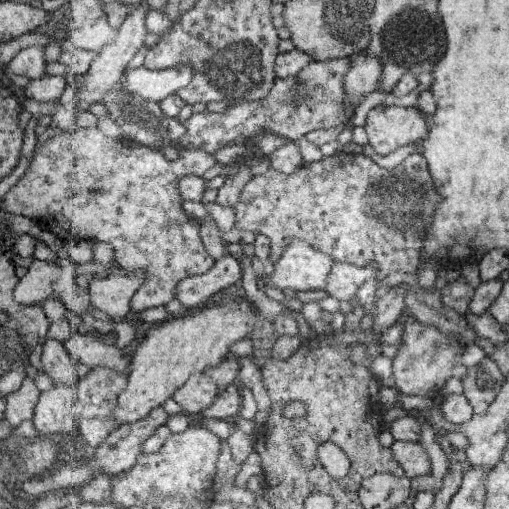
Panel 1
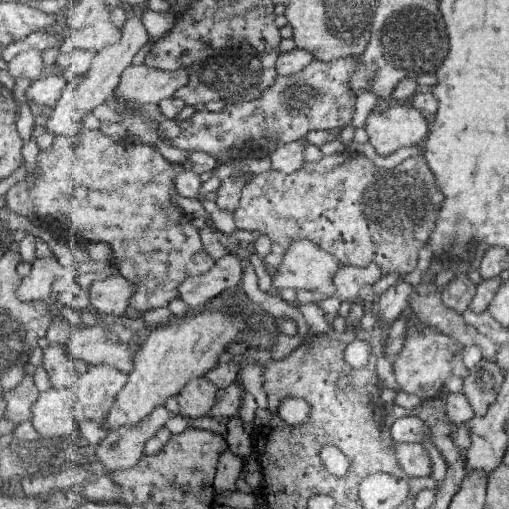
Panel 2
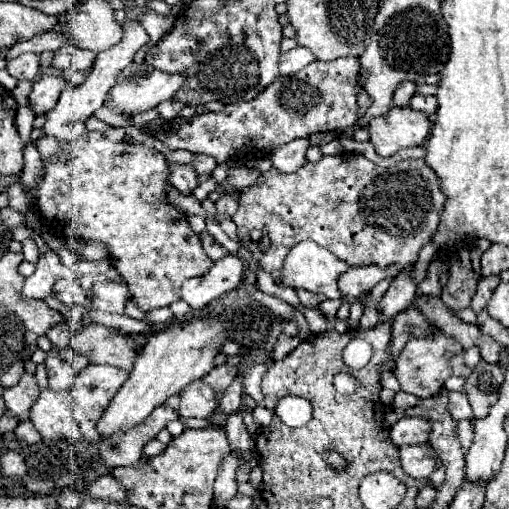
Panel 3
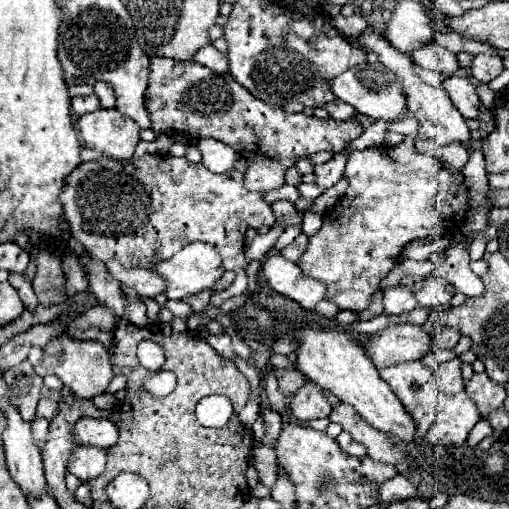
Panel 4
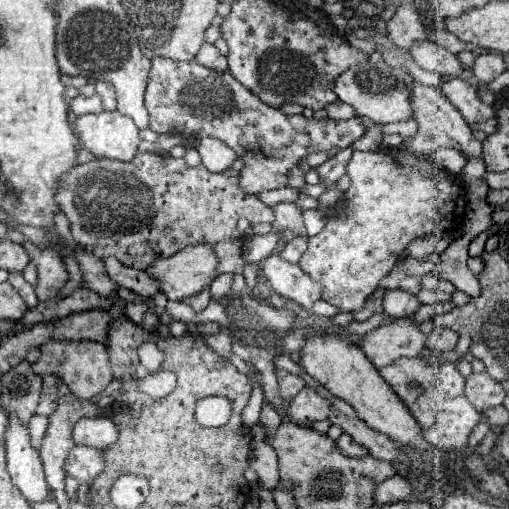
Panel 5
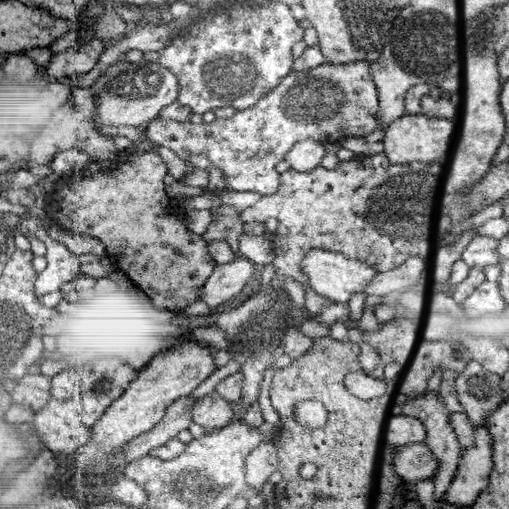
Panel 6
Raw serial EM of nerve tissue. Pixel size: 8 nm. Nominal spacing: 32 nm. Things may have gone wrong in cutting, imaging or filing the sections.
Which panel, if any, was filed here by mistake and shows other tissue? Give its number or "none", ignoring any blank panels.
none

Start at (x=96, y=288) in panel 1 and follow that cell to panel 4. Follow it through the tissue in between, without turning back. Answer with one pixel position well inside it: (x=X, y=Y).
(x=399, y=299)

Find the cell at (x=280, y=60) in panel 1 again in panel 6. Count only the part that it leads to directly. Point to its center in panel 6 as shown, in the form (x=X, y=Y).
(x=313, y=58)

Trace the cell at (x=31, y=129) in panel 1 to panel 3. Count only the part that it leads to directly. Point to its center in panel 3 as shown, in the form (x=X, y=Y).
(x=32, y=172)

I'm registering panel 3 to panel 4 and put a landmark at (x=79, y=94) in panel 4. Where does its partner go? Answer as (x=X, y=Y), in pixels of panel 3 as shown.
(x=429, y=94)

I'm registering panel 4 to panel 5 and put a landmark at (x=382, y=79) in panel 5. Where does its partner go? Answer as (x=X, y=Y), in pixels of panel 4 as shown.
(x=382, y=79)

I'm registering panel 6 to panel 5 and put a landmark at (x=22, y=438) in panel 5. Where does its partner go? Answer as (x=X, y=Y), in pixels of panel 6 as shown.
(x=477, y=437)

